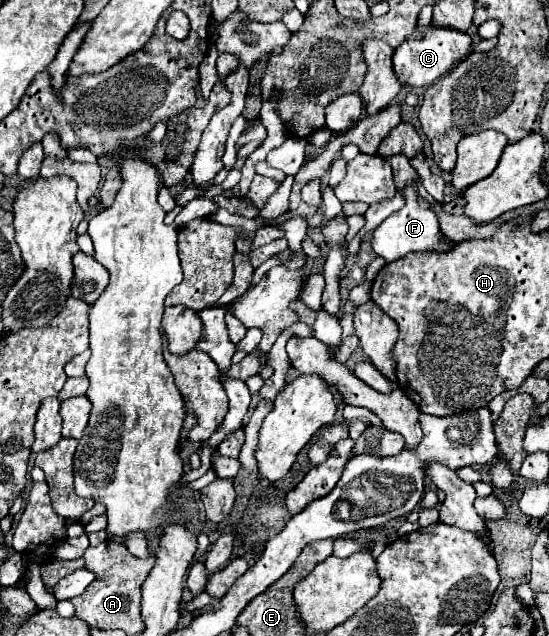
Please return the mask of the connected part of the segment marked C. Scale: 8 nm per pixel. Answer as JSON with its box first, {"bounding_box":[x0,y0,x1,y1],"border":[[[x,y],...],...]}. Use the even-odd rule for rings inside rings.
{"bounding_box":[393,28,473,88],"border":[[[429,28],[423,38],[417,36],[417,32],[415,32],[401,46],[395,48],[393,70],[403,84],[427,88],[427,86],[435,84],[439,78],[443,78],[443,74],[449,74],[463,58],[467,58],[467,54],[471,54],[471,48],[473,48],[473,42],[471,42],[469,34],[465,34],[465,32]]]}

